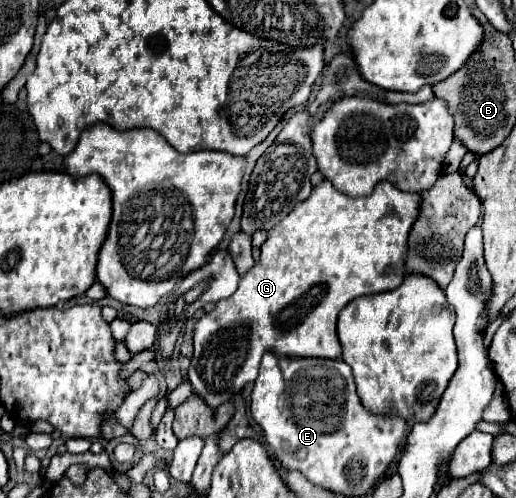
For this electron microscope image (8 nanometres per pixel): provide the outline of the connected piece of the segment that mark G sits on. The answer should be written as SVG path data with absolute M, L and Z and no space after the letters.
M323 179L319 185L313 187L311 195L297 203L291 213L281 219L273 229L269 229L267 233L267 241L261 245L261 259L259 263L239 281L237 291L229 297L229 299L221 299L215 309L211 313L205 313L197 325L195 325L195 335L193 335L193 343L195 343L195 353L189 365L189 381L195 389L197 395L201 395L203 399L207 399L209 407L217 407L225 401L229 401L229 397L237 391L241 391L245 387L245 383L255 381L257 373L259 373L259 365L261 365L261 357L265 351L275 351L279 355L287 355L287 357L325 357L325 359L339 359L341 357L341 345L337 339L337 315L339 311L351 303L357 297L363 295L375 295L375 293L383 293L383 291L391 291L397 289L403 283L405 277L405 255L407 255L407 241L409 241L409 233L417 221L421 213L421 195L419 193L407 193L401 191L397 187L393 187L389 181L381 181L375 185L373 193L367 197L349 197L337 189L333 189L331 181Z

